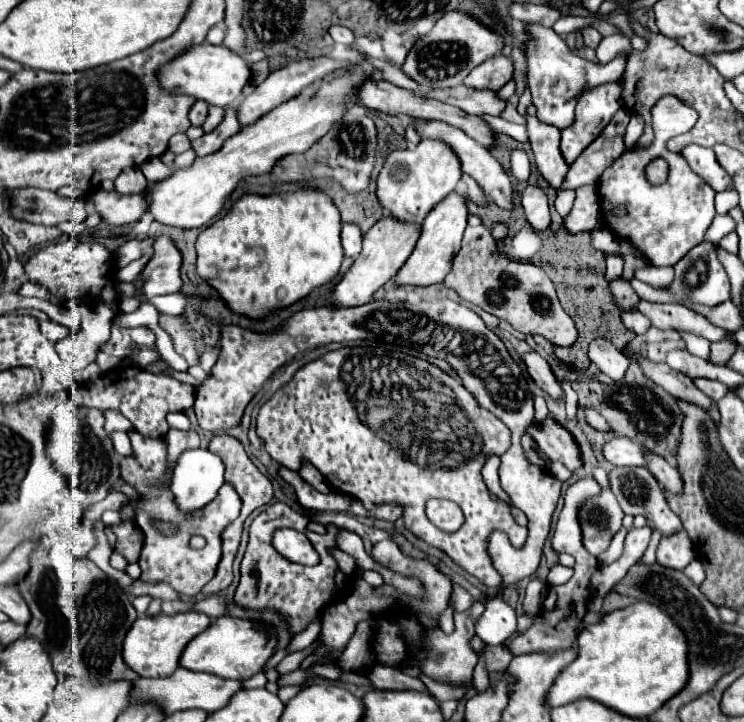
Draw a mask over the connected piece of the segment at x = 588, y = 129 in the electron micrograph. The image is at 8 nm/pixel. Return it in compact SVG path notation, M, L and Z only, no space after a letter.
M607 82L585 90L575 108L575 122L567 126L561 136L561 152L565 160L573 162L601 134L621 106L619 82Z

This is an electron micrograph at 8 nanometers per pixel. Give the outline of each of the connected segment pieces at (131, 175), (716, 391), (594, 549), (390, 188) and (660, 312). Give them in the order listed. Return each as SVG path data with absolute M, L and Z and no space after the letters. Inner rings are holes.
M125 168L115 178L115 190L121 194L139 194L147 188L147 180L139 168Z
M695 378L693 380L695 382L695 386L701 390L701 392L705 392L709 398L713 398L715 402L719 402L725 394L727 394L727 386L723 386L721 382L717 382L717 380L707 380L707 378Z
M603 490L597 498L585 502L579 518L581 518L585 548L593 556L599 556L609 548L613 534L621 528L623 510L615 494L611 494L611 490Z
M423 138L413 150L393 150L387 156L377 176L377 198L385 210L385 216L421 224L433 206L455 190L459 178L461 164L453 150L447 150L447 144L439 140Z
M641 300L637 304L637 310L645 314L651 324L659 330L673 330L673 332L691 332L695 336L701 336L709 342L717 342L725 338L725 330L713 326L707 318L695 314L693 310L687 310L685 306L677 304L655 304Z

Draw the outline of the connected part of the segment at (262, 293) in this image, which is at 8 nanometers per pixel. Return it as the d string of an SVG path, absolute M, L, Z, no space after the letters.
M299 188L295 192L287 192L283 194L283 200L277 200L277 194L243 194L231 206L231 212L227 212L227 216L213 222L199 234L195 248L197 272L213 288L217 288L227 306L233 312L245 314L249 318L263 318L271 310L289 306L305 298L313 288L335 278L343 262L341 214L335 202L331 202L331 198L327 198L327 194L317 188Z

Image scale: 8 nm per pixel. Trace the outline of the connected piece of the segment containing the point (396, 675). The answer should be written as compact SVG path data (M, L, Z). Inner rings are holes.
M373 666L367 674L373 682L375 688L379 690L417 690L417 692L427 692L427 686L419 678L411 678L403 674L399 668L389 668L389 666Z

